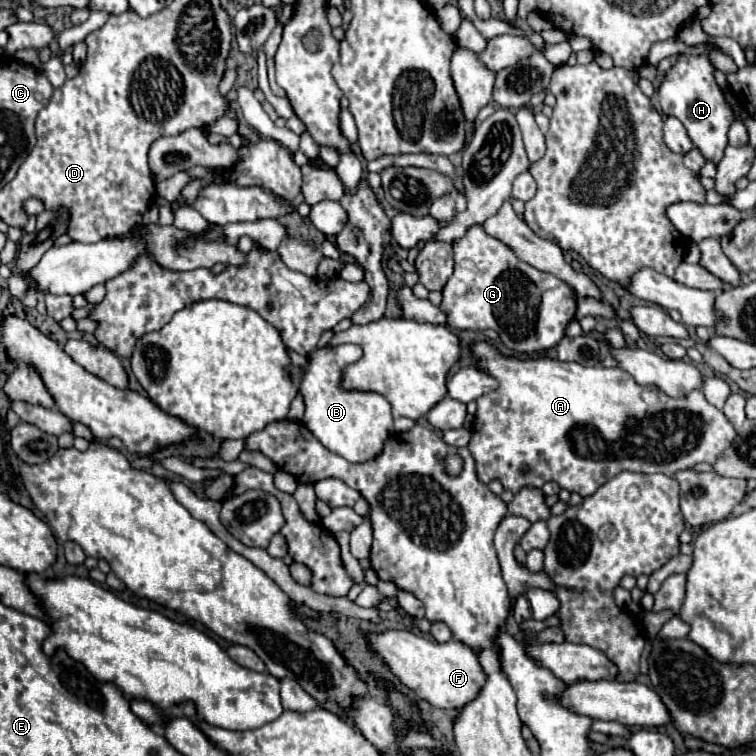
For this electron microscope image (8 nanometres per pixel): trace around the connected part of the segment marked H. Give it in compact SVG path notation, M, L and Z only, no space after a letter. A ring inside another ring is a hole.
M680 55L678 63L666 71L666 79L660 85L658 95L660 95L662 111L666 115L678 117L684 123L694 147L700 149L704 159L718 163L722 159L724 147L728 145L726 133L734 121L734 113L728 107L728 103L724 101L724 93L716 85L712 71L714 71L714 67L708 61L708 57L704 57L704 55L698 55L698 57Z

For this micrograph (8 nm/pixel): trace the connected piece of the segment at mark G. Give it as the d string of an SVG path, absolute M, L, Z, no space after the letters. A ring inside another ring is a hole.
M472 225L468 233L454 243L454 273L442 289L440 311L446 315L448 327L468 331L494 329L508 349L516 353L538 353L552 349L564 337L564 327L576 313L576 295L558 277L520 261L502 241L490 237L482 225Z

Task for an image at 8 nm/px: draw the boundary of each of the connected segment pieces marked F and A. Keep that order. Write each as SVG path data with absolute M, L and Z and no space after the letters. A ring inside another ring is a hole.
M382 631L368 633L366 637L368 649L374 651L388 671L410 691L414 691L420 699L428 701L434 707L442 709L458 709L472 701L482 689L486 675L476 659L476 655L458 641L436 643L428 637L414 635L410 631Z
M474 341L470 345L470 353L472 353L472 365L476 369L482 369L484 373L490 373L490 377L494 377L498 381L498 389L492 391L492 393L486 393L482 397L476 399L476 427L472 427L472 439L470 439L470 453L476 461L476 475L482 483L490 483L492 479L498 479L504 489L510 489L514 495L524 487L542 487L544 483L548 481L556 481L560 485L560 489L566 489L570 493L578 493L580 497L590 497L596 493L596 489L602 485L602 479L612 479L616 477L620 471L636 471L636 473L664 473L664 475L674 475L682 469L690 469L694 467L696 463L714 463L716 457L736 439L736 431L734 427L730 425L730 421L724 417L724 413L720 409L716 409L714 405L710 405L706 401L706 397L702 395L702 391L692 391L690 395L686 397L680 397L680 399L670 399L666 397L660 389L656 387L642 387L638 385L624 369L620 367L602 367L602 365L596 365L596 367L584 367L584 365L578 365L578 363L564 363L564 361L558 361L558 359L550 359L550 357L534 357L534 359L516 359L516 357L510 357L510 355L504 355L500 353L494 345L490 345L488 341ZM644 417L652 417L652 423L650 425L640 425L638 421L644 419Z

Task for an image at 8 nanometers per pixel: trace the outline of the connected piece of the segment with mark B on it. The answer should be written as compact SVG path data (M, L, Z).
M338 345L322 347L310 353L310 363L304 367L302 375L302 397L306 403L306 413L302 425L332 453L344 457L350 463L366 463L382 451L382 445L390 433L394 433L390 403L378 393L344 391L340 387L340 377L346 365L356 363L362 357L358 345Z

